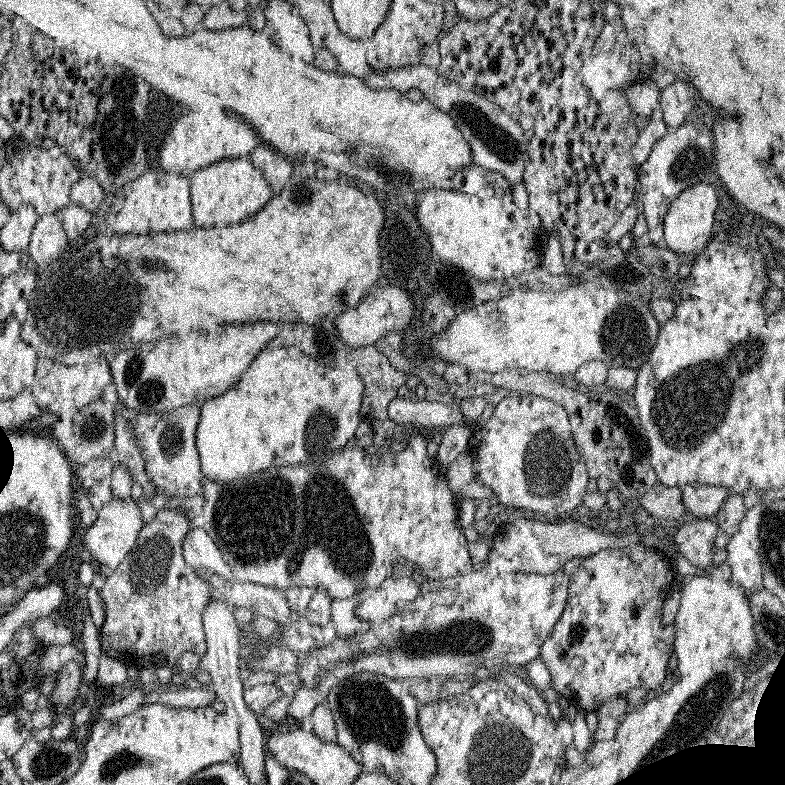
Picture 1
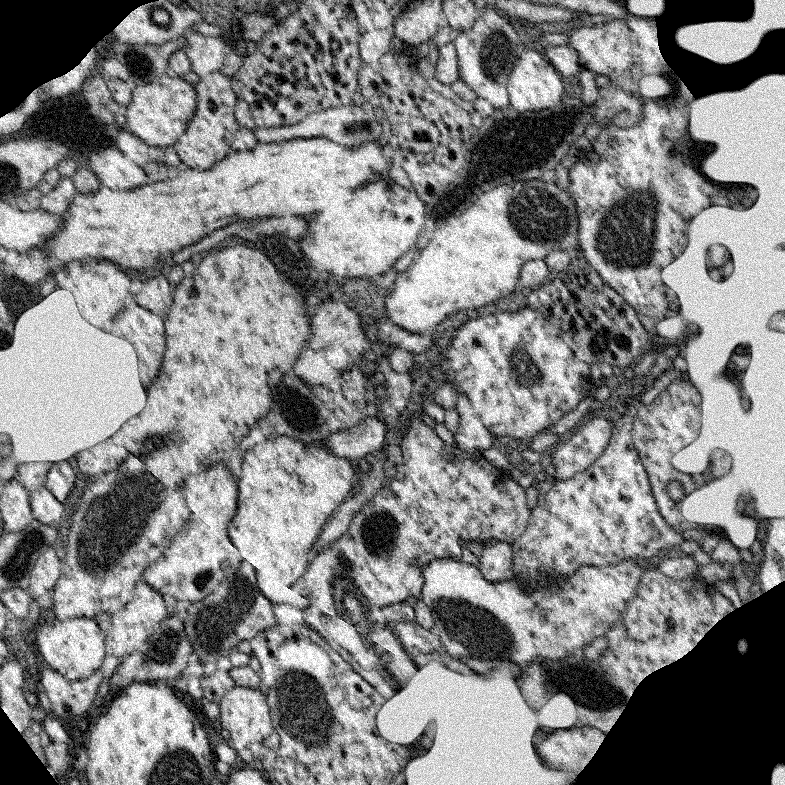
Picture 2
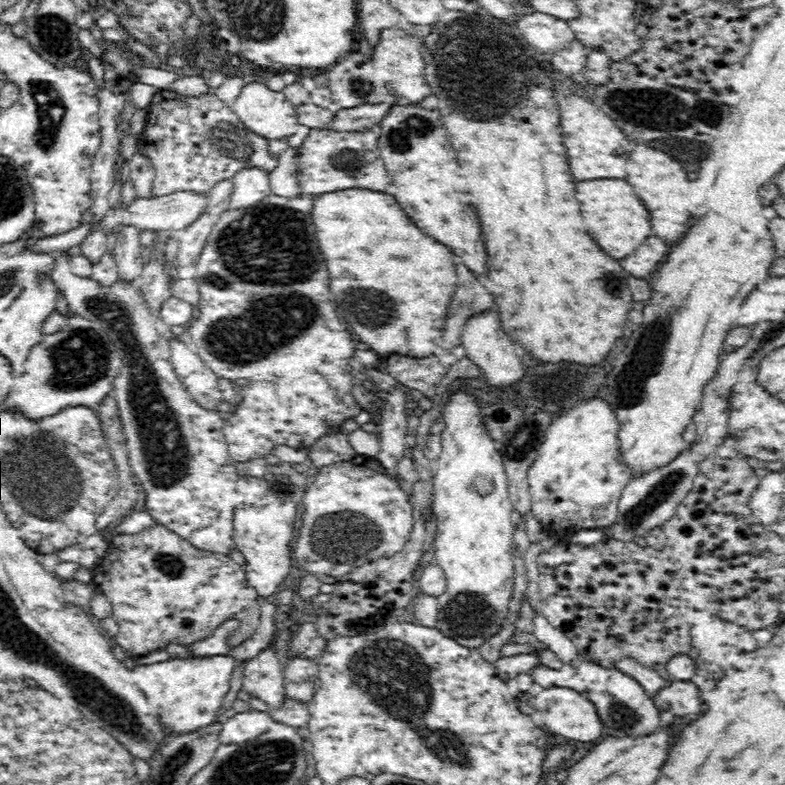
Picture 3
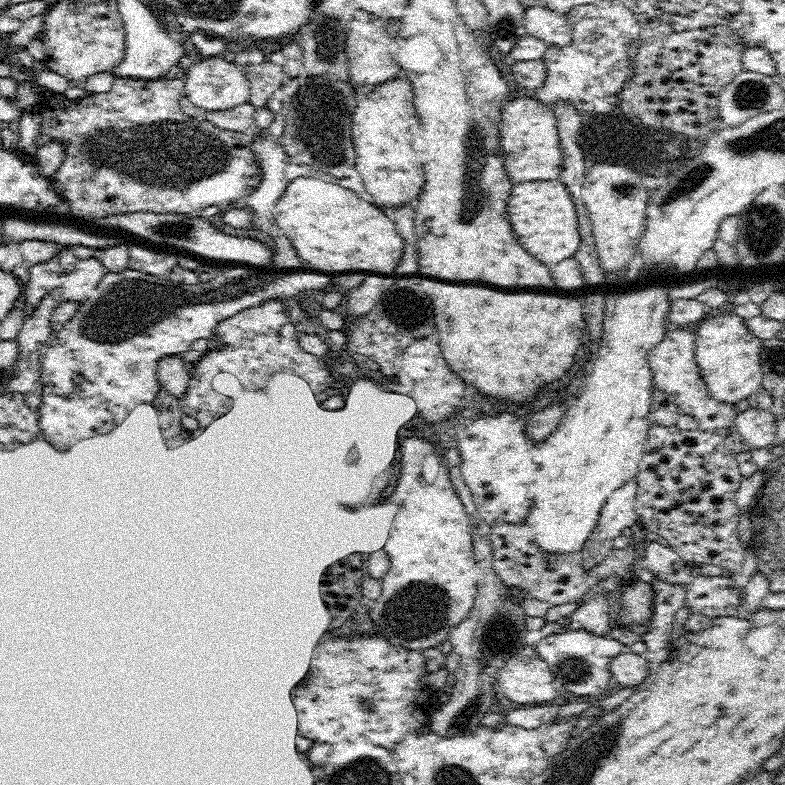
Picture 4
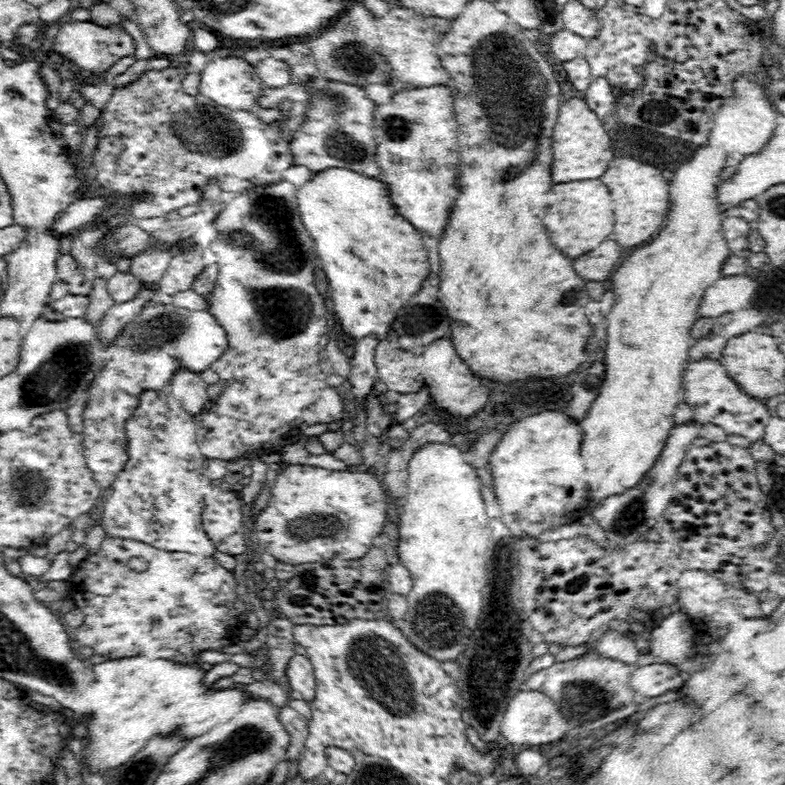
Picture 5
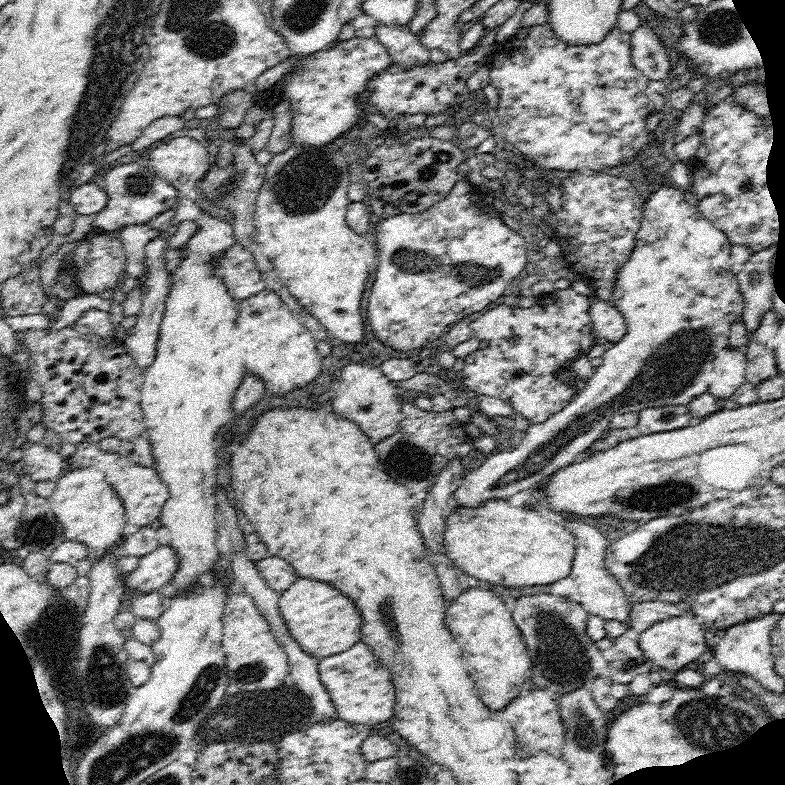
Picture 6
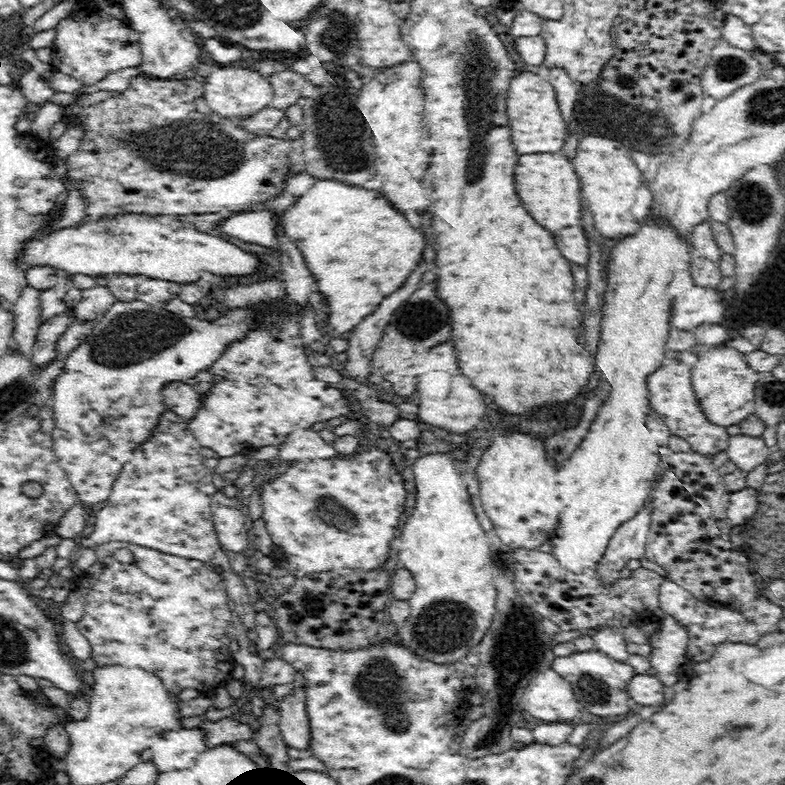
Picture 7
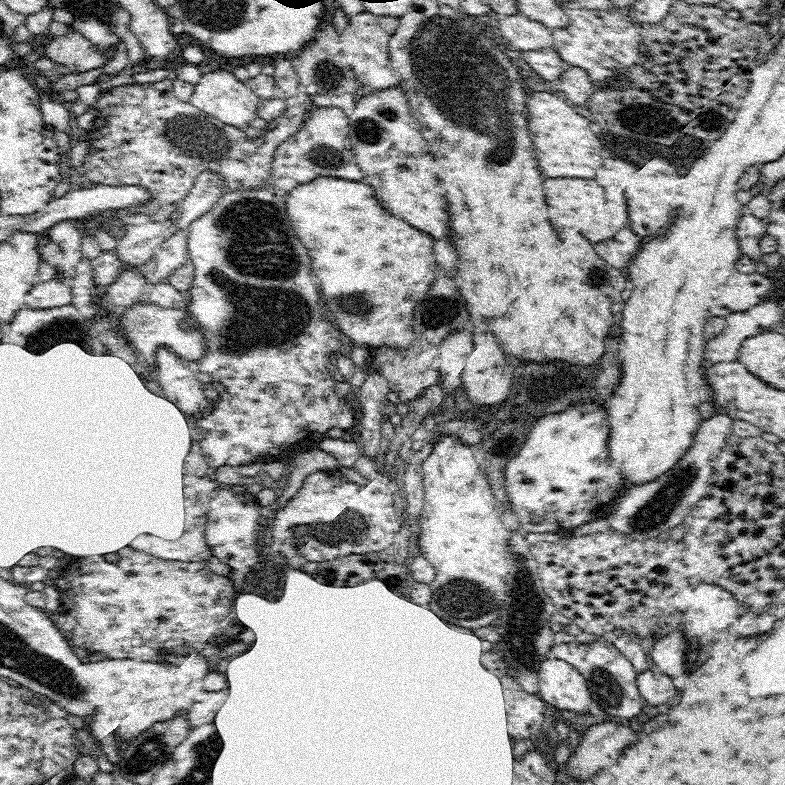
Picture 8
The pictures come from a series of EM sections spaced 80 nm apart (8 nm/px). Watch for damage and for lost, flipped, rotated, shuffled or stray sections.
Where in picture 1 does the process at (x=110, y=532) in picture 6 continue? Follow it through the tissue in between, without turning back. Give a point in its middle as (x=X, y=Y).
(x=360, y=8)

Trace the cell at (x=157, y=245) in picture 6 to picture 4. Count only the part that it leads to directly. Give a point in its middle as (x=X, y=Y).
(x=618, y=513)

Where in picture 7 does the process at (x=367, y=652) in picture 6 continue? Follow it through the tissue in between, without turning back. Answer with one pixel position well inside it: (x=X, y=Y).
(x=535, y=125)

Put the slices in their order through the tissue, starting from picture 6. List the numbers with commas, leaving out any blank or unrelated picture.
6, 4, 7, 2, 5, 8, 1, 3

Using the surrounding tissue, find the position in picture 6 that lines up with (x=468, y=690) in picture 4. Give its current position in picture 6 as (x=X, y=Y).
(x=223, y=131)

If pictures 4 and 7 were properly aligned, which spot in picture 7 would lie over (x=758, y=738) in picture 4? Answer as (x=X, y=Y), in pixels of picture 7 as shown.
(x=763, y=756)

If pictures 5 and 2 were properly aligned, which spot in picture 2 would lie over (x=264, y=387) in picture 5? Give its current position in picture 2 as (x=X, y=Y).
(x=442, y=502)

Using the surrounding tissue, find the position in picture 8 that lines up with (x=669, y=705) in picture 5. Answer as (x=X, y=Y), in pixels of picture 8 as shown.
(x=656, y=714)

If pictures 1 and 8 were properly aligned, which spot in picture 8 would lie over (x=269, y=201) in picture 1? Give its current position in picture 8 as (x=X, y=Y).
(x=596, y=243)

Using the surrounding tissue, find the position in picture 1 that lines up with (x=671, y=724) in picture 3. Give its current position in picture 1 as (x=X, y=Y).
(x=703, y=100)

